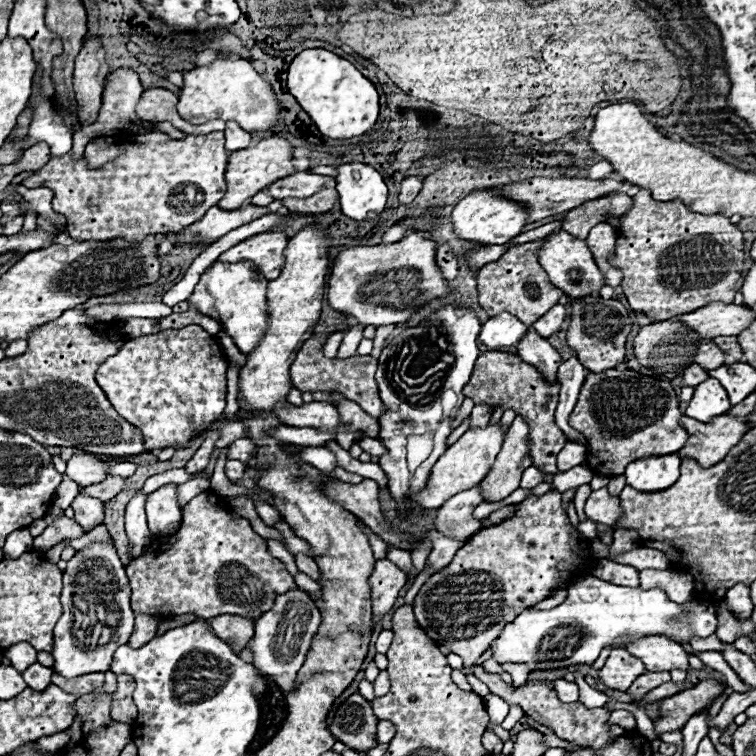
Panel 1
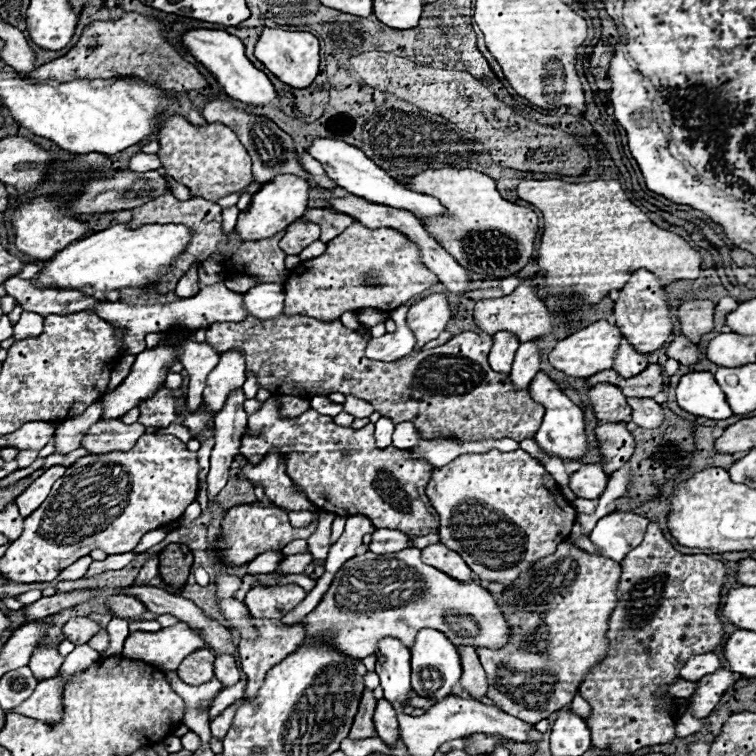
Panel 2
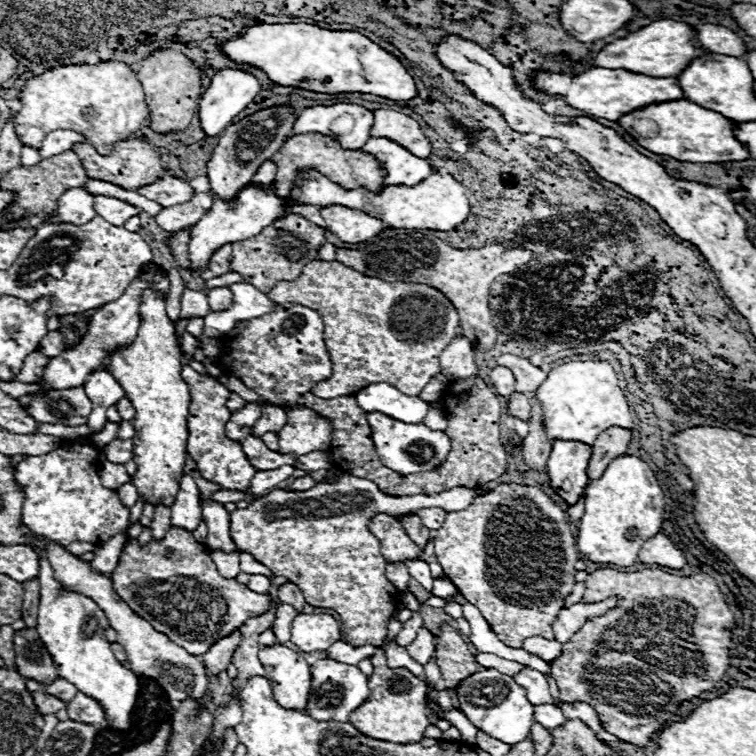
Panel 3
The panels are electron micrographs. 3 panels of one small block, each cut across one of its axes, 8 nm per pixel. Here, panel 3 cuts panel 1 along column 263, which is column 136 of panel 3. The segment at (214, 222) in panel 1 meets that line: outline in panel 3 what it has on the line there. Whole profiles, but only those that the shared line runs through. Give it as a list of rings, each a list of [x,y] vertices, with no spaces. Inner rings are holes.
[[[96,196],[94,210],[104,220],[110,220],[110,224],[120,224],[120,226],[124,226],[132,216],[140,214],[140,210],[134,208],[132,204],[126,204],[124,200],[110,196]]]

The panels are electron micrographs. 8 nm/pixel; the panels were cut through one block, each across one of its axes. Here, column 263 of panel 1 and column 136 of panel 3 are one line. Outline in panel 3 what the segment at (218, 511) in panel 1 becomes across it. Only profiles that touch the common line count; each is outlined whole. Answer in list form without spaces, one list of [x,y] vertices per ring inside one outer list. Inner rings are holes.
[[[174,526],[162,540],[150,540],[146,546],[140,546],[136,538],[128,538],[110,580],[138,616],[194,656],[204,654],[216,640],[242,626],[246,618],[268,610],[268,594],[256,594],[246,584],[222,578],[208,548],[192,532]]]

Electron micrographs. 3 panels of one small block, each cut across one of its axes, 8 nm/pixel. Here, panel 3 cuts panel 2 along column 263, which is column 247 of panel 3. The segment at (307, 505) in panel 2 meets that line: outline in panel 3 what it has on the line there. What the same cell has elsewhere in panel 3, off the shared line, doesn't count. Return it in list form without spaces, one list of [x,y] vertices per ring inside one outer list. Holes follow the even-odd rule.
[[[184,366],[180,370],[180,374],[186,380],[186,384],[190,388],[190,396],[192,396],[190,412],[188,412],[188,418],[186,418],[188,434],[190,434],[188,440],[186,440],[188,456],[194,458],[194,462],[198,464],[198,470],[202,472],[202,476],[206,476],[206,480],[220,484],[224,490],[244,492],[248,488],[250,480],[254,478],[256,470],[248,462],[248,458],[242,452],[240,444],[230,440],[224,432],[224,426],[230,418],[230,410],[226,408],[230,390],[222,382],[218,382],[210,376],[202,376],[190,366]]]

